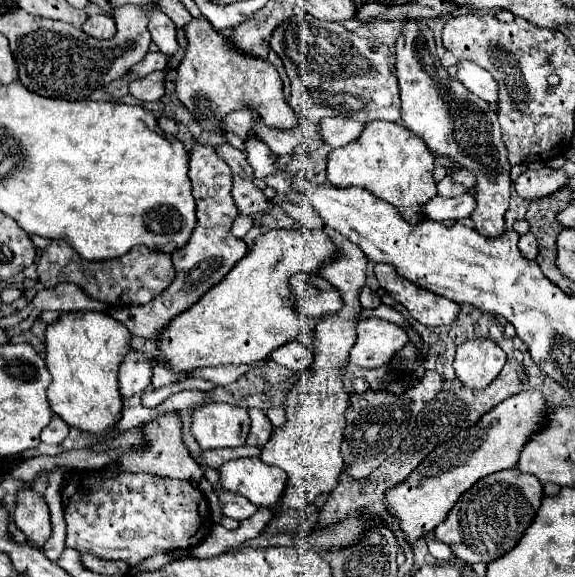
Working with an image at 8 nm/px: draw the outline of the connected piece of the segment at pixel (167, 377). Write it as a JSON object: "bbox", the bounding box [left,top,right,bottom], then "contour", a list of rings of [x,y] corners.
{"bbox":[153,363,183,387],"contour":[[[153,363],[153,385],[155,387],[163,387],[163,385],[169,385],[169,383],[173,383],[173,381],[177,381],[177,379],[183,379],[183,375],[177,375],[177,373],[173,373],[173,371],[169,371],[169,367],[165,367],[163,363]]]}

